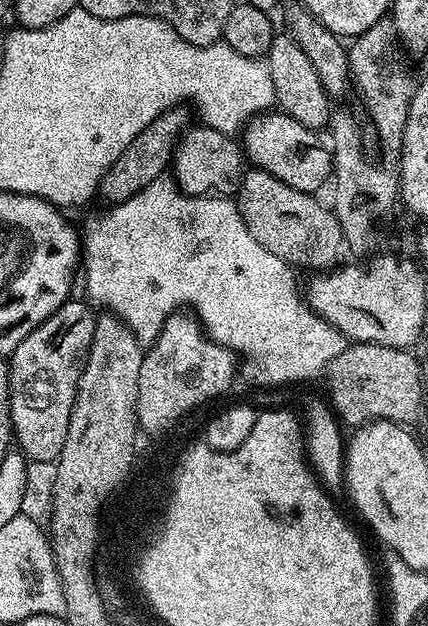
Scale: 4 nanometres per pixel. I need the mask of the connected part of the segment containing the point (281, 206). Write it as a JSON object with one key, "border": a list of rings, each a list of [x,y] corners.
{"border":[[[249,169],[242,174],[239,184],[241,216],[251,229],[251,237],[275,253],[294,269],[306,267],[309,273],[324,273],[338,262],[337,254],[343,251],[341,226],[328,206],[317,200],[316,194],[291,189],[279,177],[260,169]]]}

